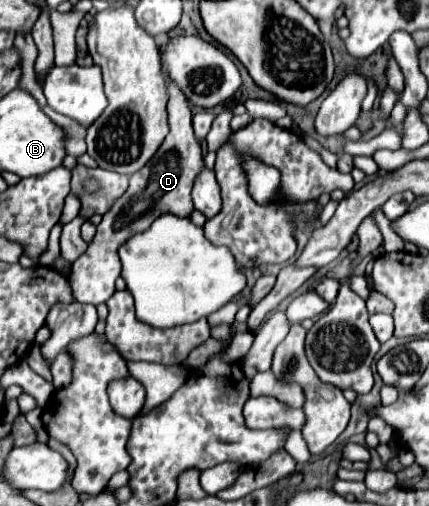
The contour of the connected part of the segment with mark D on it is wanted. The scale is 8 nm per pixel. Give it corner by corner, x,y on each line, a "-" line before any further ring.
167,77
167,89
169,89
169,135
157,149
157,153
149,159
141,171
133,173
129,177
129,189
115,199
111,209
103,215
103,221
97,227
97,233
93,241
89,243
87,251
71,265
71,283
73,283
73,295
79,303
99,305
105,303
115,293
115,281
121,275
121,261
117,257
117,249
125,243
125,239
131,239
135,233
145,231
159,215
173,213
177,217
191,217
195,211
191,201
191,189
195,177
205,167
201,143
193,135
191,127
191,107
185,99
185,95
179,91
179,87

